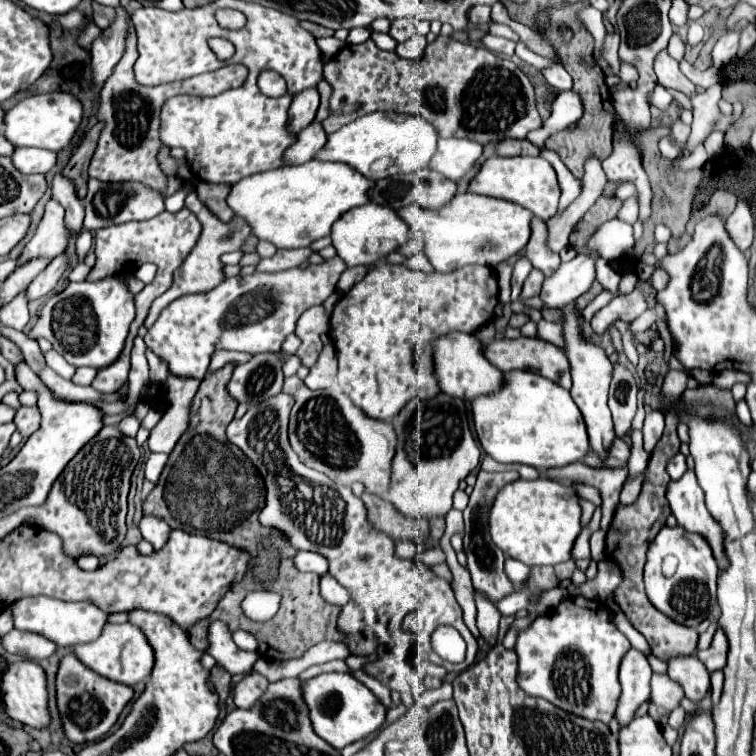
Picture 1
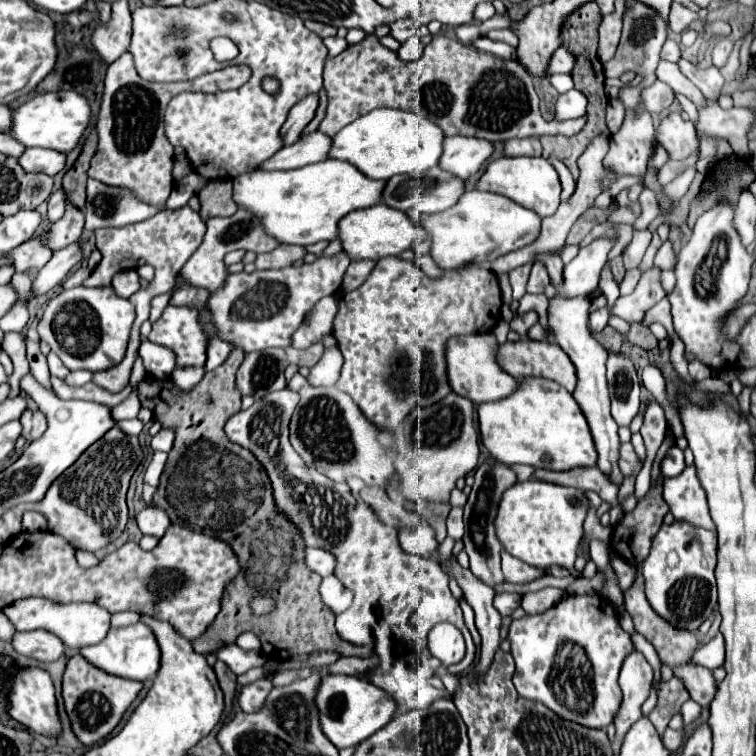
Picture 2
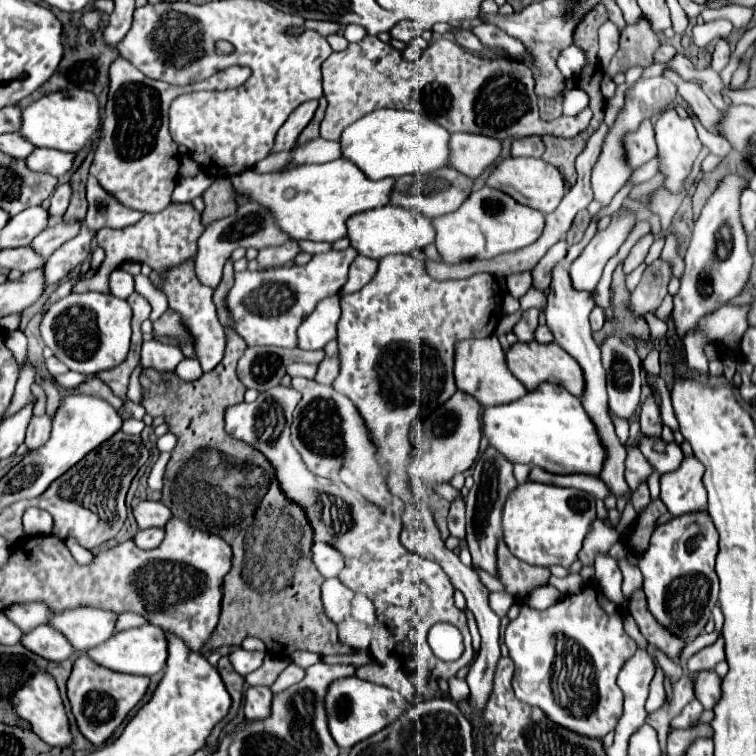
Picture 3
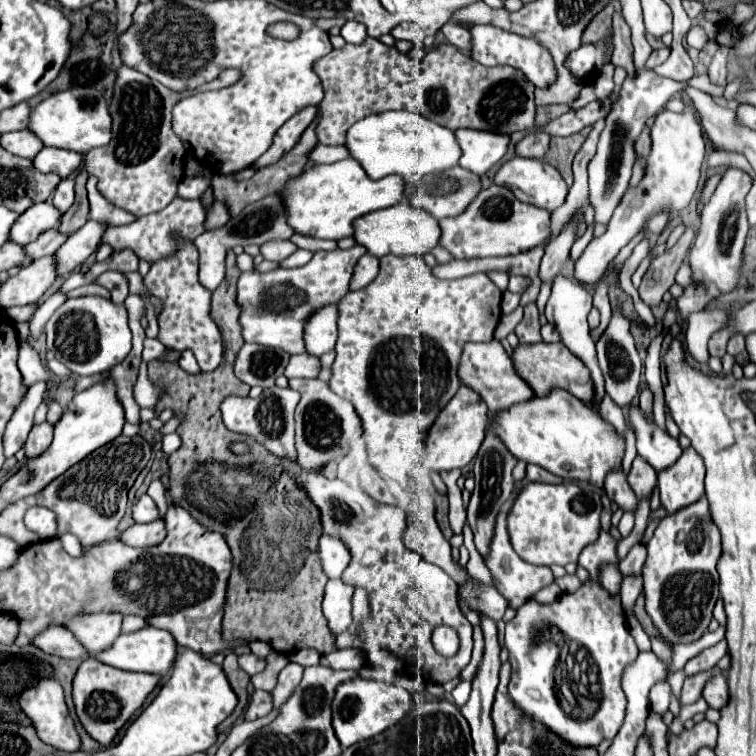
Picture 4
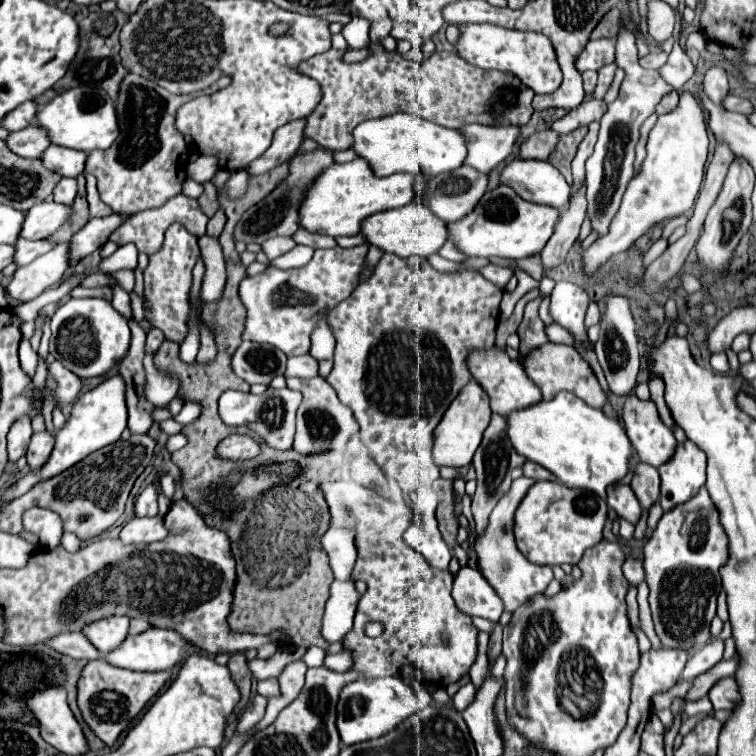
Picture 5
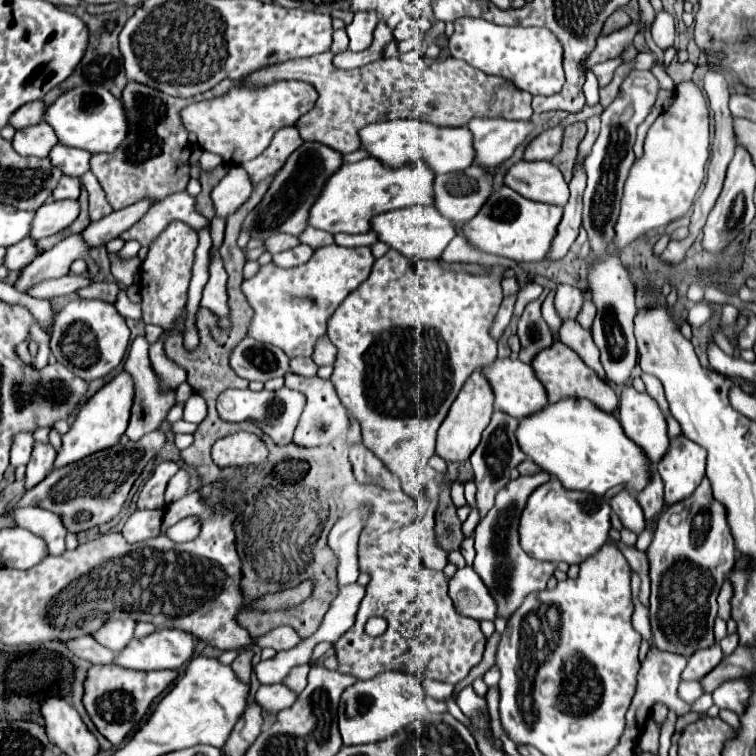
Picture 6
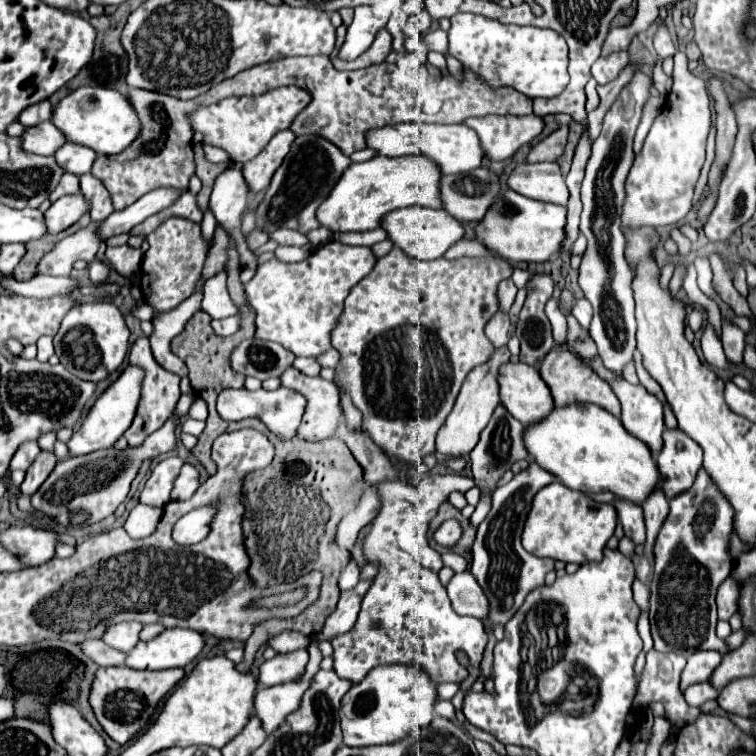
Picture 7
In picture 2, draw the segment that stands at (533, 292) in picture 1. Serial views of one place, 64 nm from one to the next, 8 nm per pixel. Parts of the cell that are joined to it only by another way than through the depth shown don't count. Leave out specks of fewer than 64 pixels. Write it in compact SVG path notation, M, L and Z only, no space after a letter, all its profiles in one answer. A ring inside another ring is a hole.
M536 262L532 266L532 274L530 274L530 280L528 280L528 292L544 292L546 290L546 284L550 284L550 276L546 272L546 266L542 262Z

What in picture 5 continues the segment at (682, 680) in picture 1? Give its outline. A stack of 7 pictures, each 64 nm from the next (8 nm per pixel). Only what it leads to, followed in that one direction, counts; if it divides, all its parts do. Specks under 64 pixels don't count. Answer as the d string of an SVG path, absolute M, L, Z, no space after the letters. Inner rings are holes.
M724 678L710 690L708 696L710 696L716 710L734 710L740 700L738 684L734 678Z

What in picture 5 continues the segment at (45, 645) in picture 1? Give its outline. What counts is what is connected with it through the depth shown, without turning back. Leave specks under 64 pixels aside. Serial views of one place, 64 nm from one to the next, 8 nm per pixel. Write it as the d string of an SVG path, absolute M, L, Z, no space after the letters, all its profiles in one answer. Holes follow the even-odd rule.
M80 632L58 634L52 640L46 640L46 644L76 660L98 660L98 658L102 660L104 658L104 654L100 654L98 648L94 648L94 644L90 644L90 640L86 640Z

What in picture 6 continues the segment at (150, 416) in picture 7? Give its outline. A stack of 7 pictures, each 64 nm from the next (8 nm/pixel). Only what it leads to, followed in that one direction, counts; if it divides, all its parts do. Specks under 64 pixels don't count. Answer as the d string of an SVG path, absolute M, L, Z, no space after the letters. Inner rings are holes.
M138 336L132 346L130 346L130 352L128 352L128 358L124 362L124 370L132 374L134 378L134 388L136 388L136 396L134 396L134 406L132 406L132 418L130 418L130 426L126 430L126 436L134 442L134 440L140 440L144 434L152 432L152 430L158 430L160 424L166 420L170 408L176 404L176 390L164 390L164 396L162 396L162 386L160 386L160 380L156 376L156 372L152 370L150 366L150 360L148 360L148 340L144 336Z

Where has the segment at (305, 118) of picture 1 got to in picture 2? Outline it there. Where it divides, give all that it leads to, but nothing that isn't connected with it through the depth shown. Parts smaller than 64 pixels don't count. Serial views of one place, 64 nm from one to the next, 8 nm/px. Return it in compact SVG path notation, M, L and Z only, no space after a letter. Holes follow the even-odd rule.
M312 94L312 96L302 98L302 100L290 110L288 120L284 122L284 126L282 126L282 130L280 130L280 136L282 136L282 144L284 144L284 146L290 146L290 144L294 144L294 142L300 138L302 130L306 128L306 124L314 118L316 108L318 108L318 96Z

